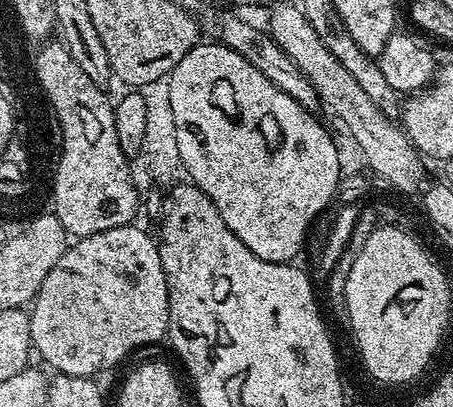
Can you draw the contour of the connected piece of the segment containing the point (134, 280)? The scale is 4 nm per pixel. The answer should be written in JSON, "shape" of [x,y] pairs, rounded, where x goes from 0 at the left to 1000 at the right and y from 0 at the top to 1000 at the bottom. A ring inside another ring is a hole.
{"shape":[[[287,548],[272,558],[245,558],[245,568],[219,568],[199,582],[183,582],[163,590],[152,609],[143,614],[139,636],[113,656],[113,676],[95,686],[95,705],[86,705],[79,730],[68,742],[68,833],[73,857],[117,904],[126,916],[148,921],[174,921],[177,926],[205,926],[223,916],[230,907],[241,907],[247,897],[258,897],[291,857],[302,857],[309,848],[329,848],[336,838],[347,838],[366,826],[373,816],[373,717],[369,715],[369,686],[360,666],[355,629],[347,614],[347,592],[329,585],[311,563],[300,563],[300,550]]]}

